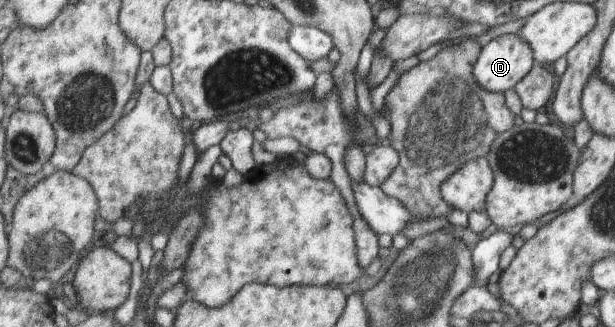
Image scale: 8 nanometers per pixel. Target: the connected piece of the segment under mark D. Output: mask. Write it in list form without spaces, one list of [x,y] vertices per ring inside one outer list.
[[[502,34],[492,39],[480,52],[475,66],[476,80],[490,92],[504,93],[534,68],[532,48],[518,34]]]

